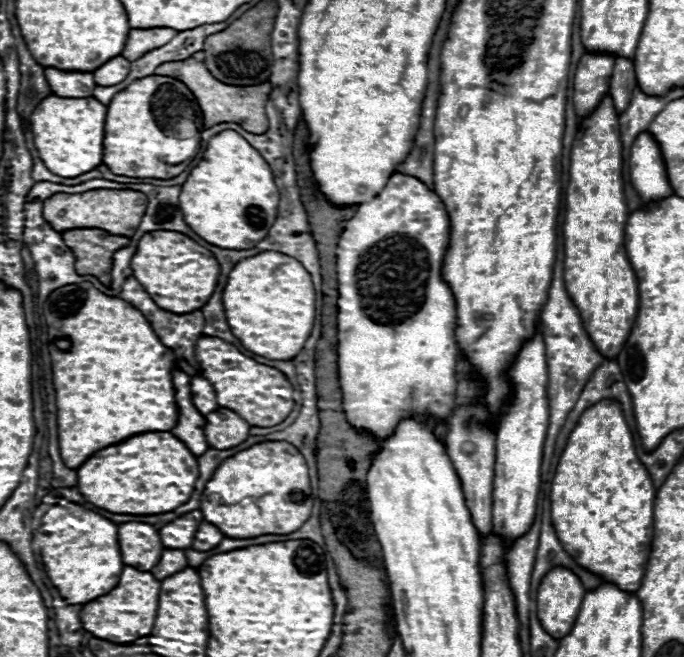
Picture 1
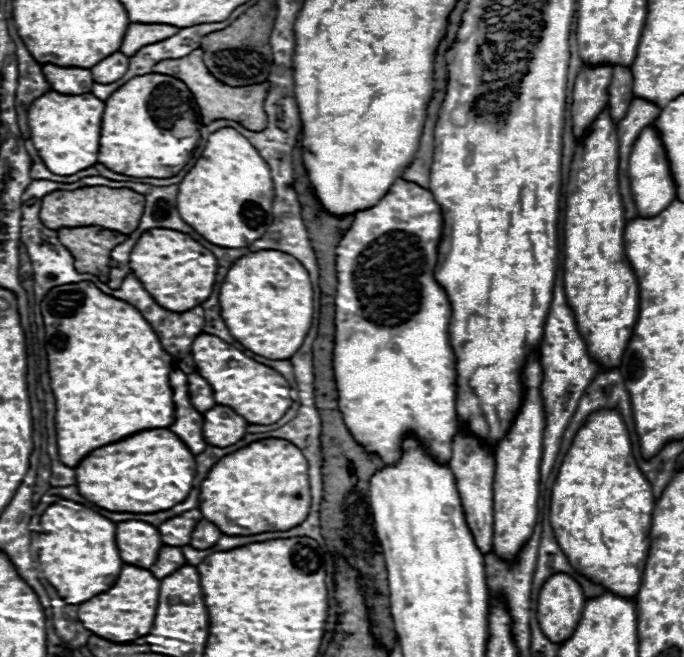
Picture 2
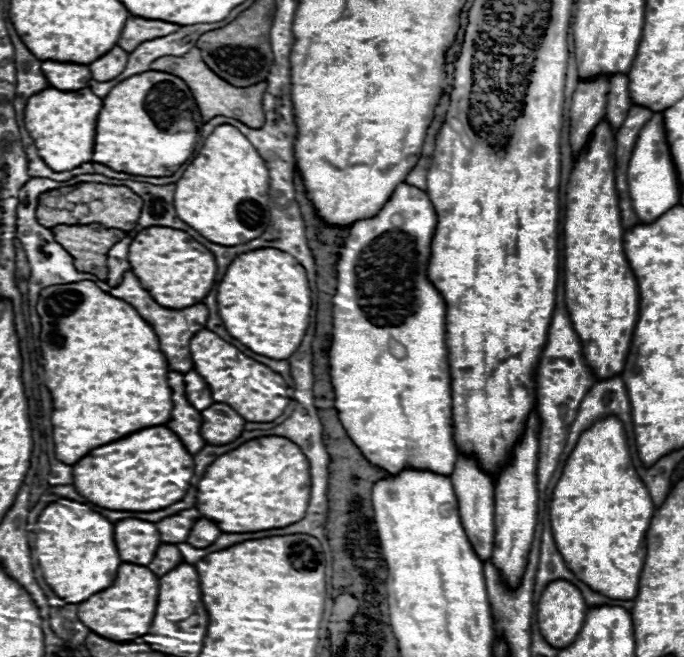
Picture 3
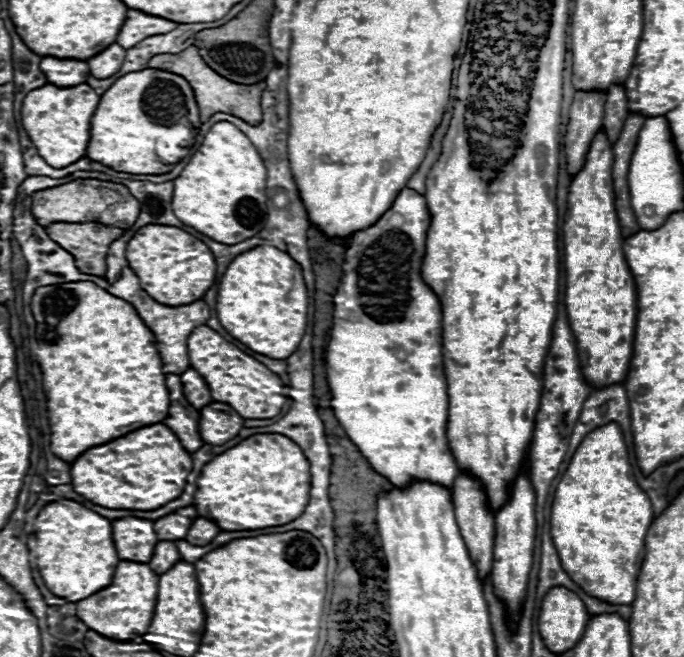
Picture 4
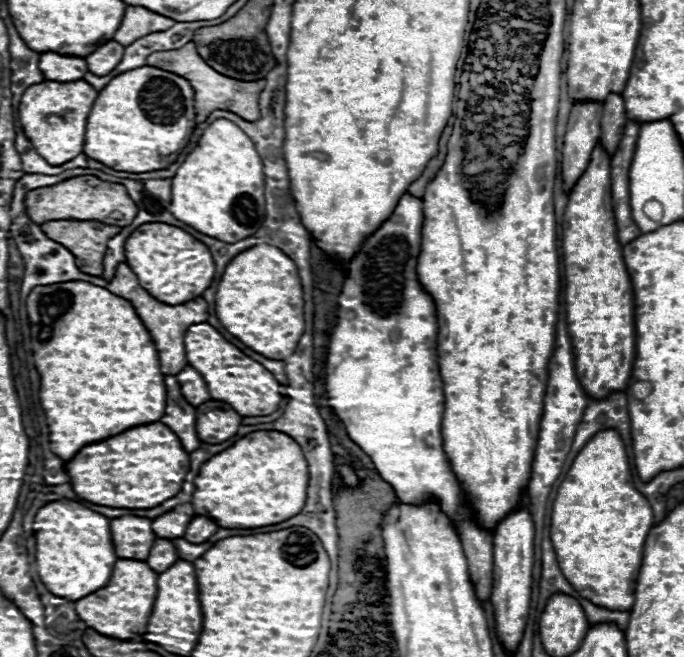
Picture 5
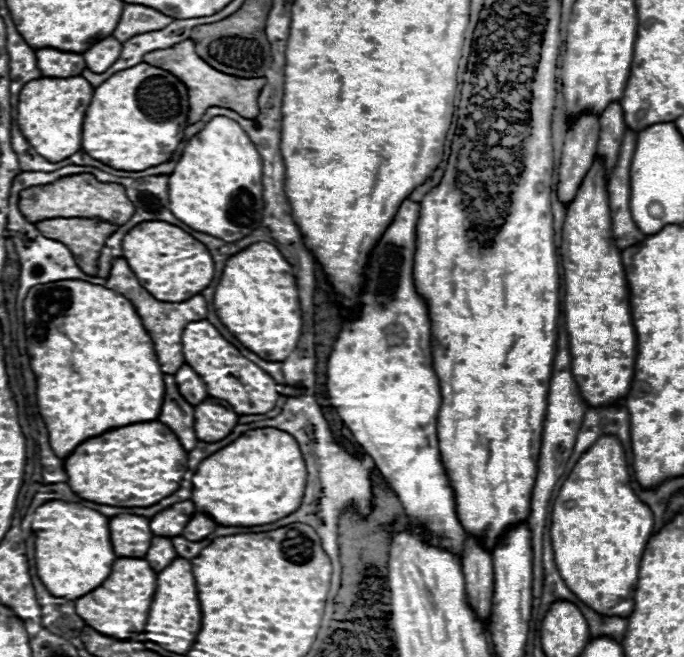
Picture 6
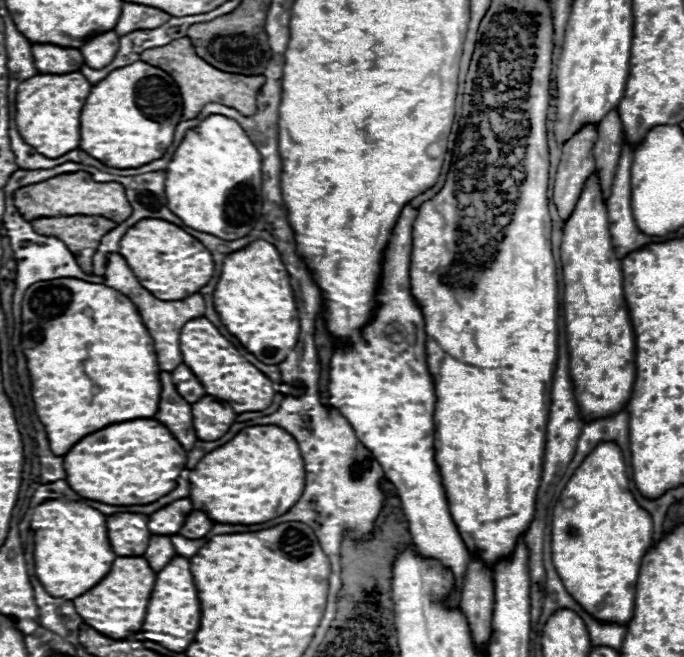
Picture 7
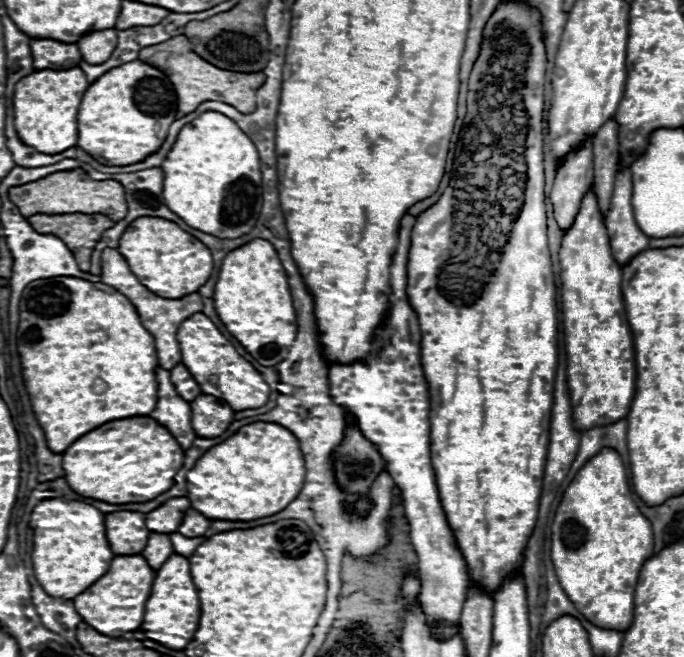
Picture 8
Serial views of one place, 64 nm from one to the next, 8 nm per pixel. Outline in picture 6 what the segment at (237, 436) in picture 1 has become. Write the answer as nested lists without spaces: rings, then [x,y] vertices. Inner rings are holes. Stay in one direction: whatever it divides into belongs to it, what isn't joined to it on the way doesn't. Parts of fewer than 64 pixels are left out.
[[[214,398],[194,406],[194,430],[202,442],[220,442],[238,424],[238,414]]]

